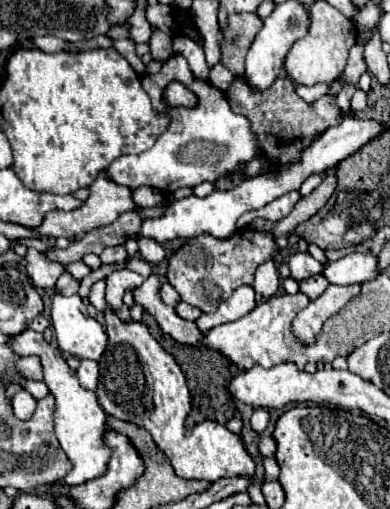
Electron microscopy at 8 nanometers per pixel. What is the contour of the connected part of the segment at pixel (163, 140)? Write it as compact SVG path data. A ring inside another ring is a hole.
M174 54L172 58L168 58L164 62L164 66L158 74L146 74L142 80L144 82L140 82L140 84L146 90L146 94L150 96L154 110L168 112L170 124L158 136L158 140L152 148L148 148L142 154L124 154L106 168L106 176L110 180L116 180L116 184L128 186L130 190L134 190L138 186L152 186L164 194L170 194L182 186L196 186L206 180L214 182L216 178L230 174L236 164L250 162L252 158L256 158L260 154L256 148L256 140L250 132L248 118L234 114L230 110L224 92L220 92L206 80L194 78L184 56ZM172 80L186 84L186 88L190 88L198 96L198 106L194 110L168 108L162 102L164 88Z

